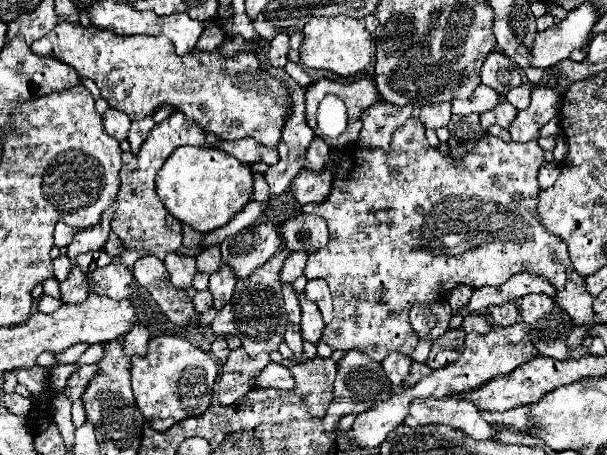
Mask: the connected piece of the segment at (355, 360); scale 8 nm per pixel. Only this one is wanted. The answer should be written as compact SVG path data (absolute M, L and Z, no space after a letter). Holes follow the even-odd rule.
M348 351L346 357L338 363L338 375L336 375L336 383L334 383L334 395L336 399L332 401L328 415L324 419L326 423L326 431L332 431L334 425L344 417L344 415L358 415L362 411L368 411L368 407L374 407L378 401L386 401L388 399L388 379L386 375L382 375L382 367L380 363L370 361L366 355L362 355L360 351ZM368 377L370 383L368 383ZM366 381L366 385L364 385Z

